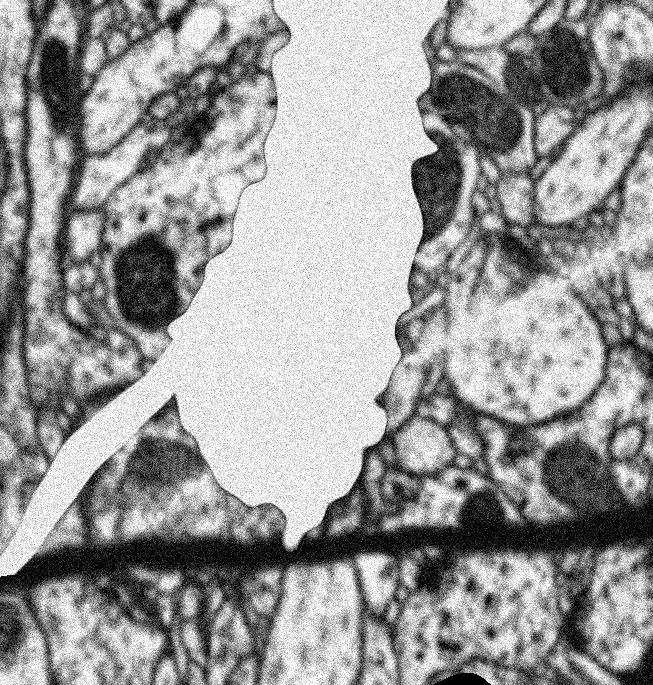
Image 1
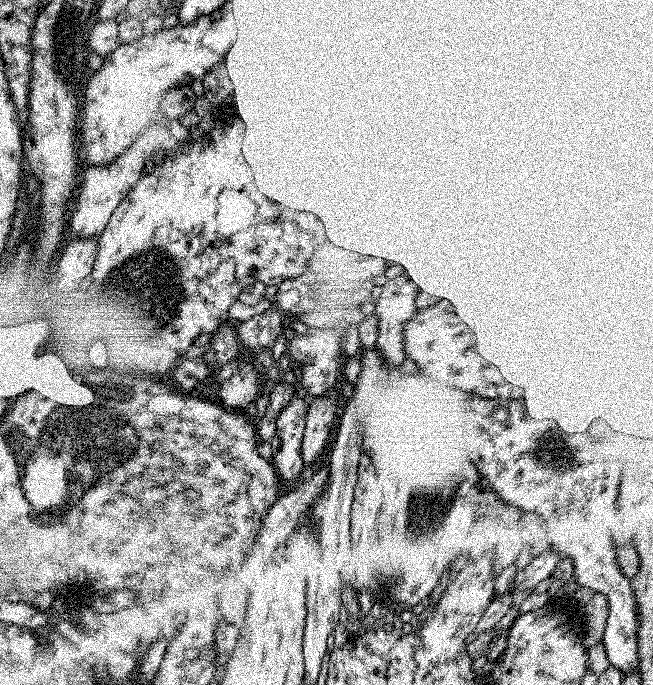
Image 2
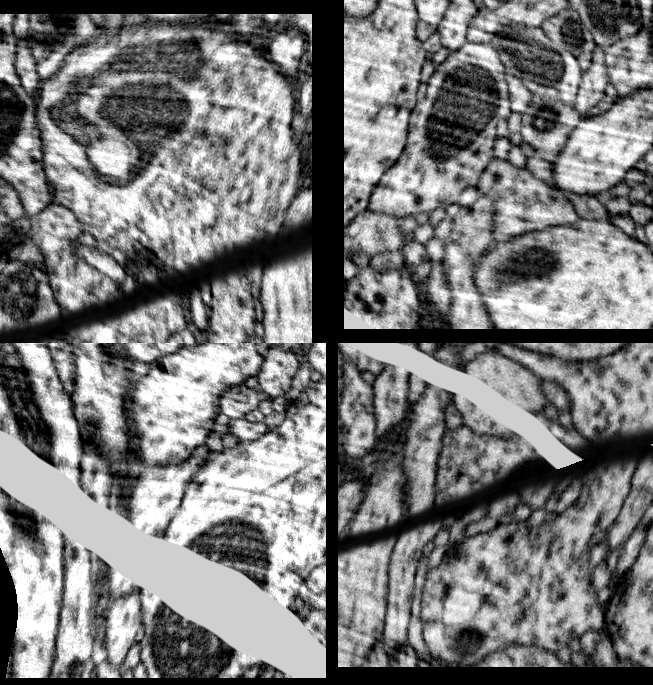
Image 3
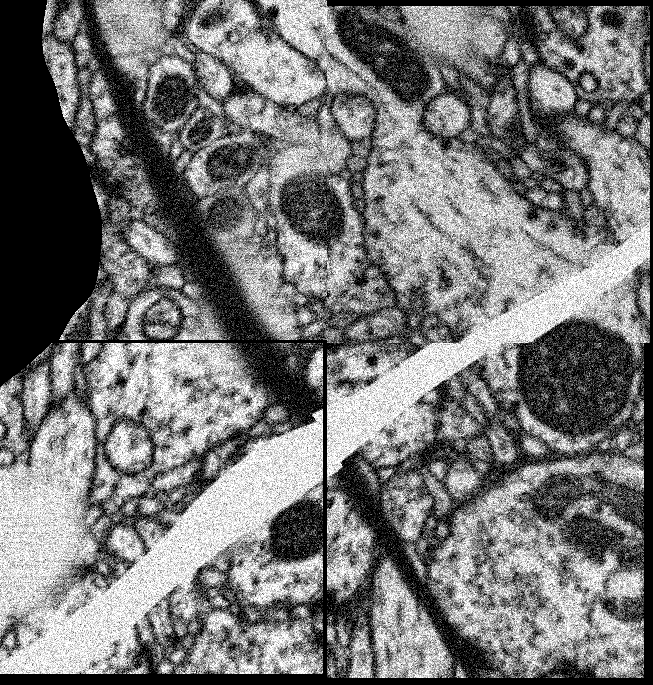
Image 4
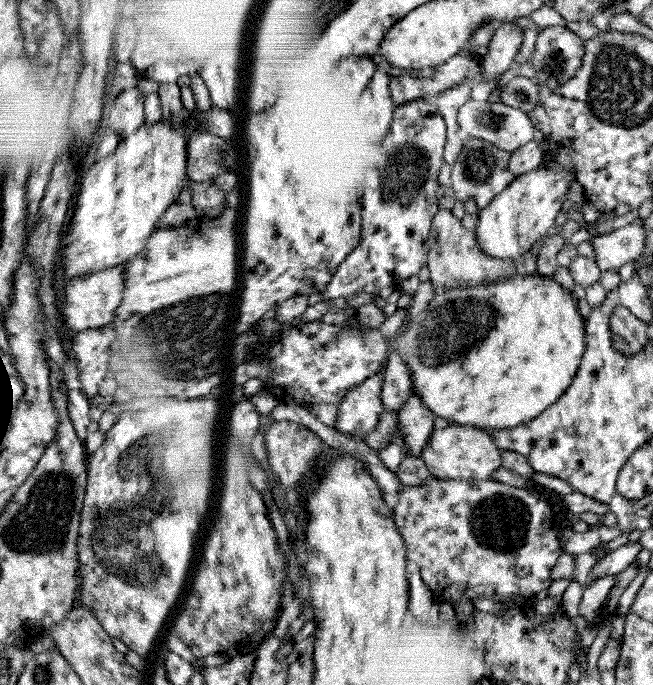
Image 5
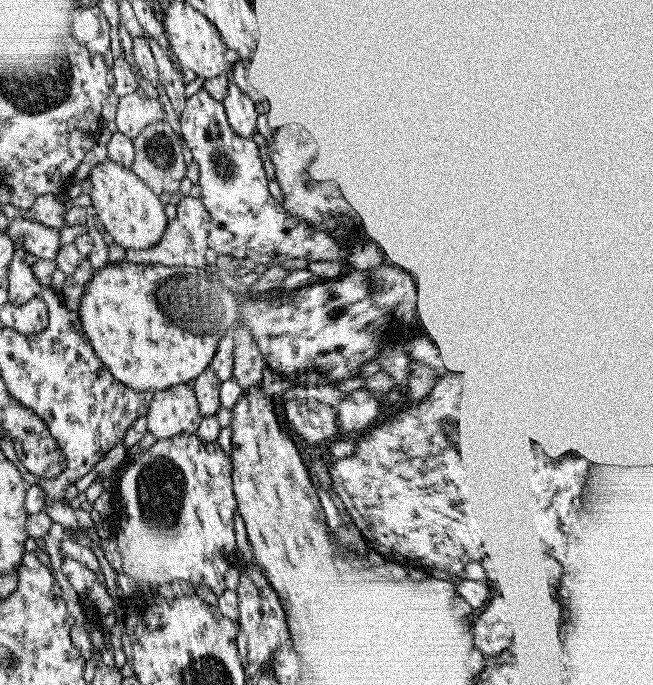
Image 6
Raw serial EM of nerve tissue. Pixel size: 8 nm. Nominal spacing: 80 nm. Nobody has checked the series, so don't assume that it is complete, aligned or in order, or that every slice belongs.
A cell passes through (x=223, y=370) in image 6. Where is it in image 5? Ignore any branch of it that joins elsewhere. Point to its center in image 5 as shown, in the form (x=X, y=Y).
(x=397, y=386)

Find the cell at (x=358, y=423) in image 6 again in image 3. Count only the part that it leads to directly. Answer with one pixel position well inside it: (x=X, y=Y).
(x=287, y=50)

